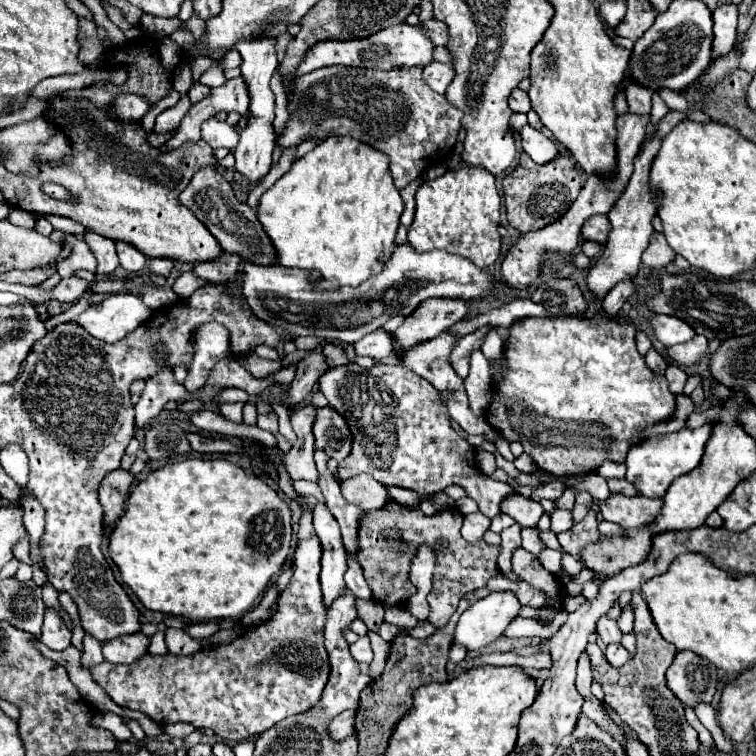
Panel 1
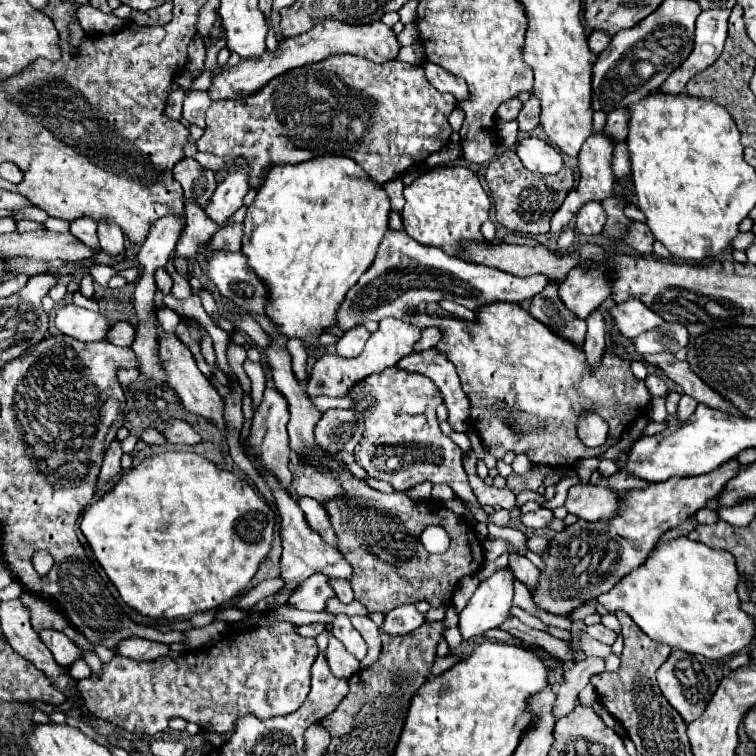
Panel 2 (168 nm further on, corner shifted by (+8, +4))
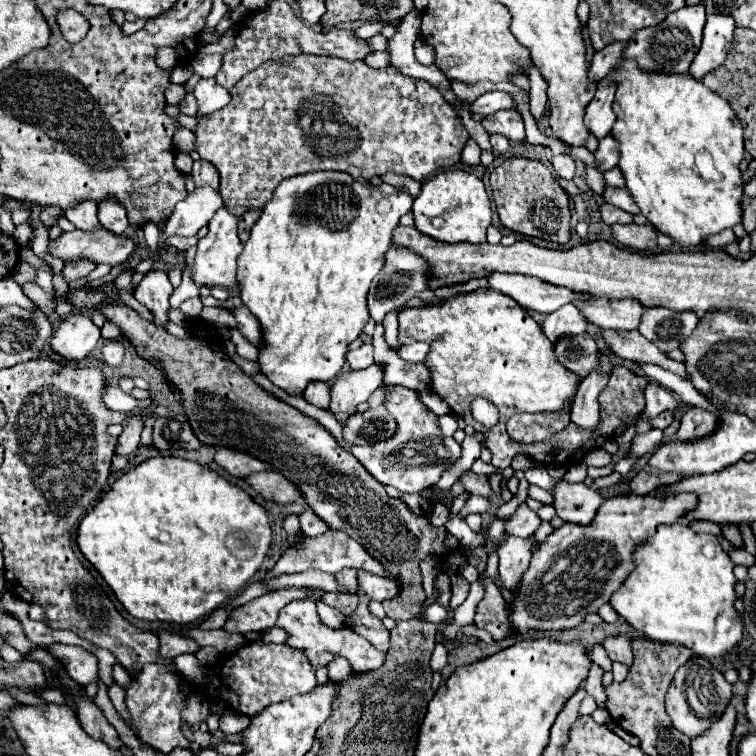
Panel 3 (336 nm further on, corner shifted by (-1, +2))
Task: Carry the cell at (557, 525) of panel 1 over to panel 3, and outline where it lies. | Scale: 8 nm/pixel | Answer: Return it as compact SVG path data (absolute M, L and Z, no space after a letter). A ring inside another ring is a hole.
M521 504L517 508L517 512L509 518L509 522L505 526L505 532L513 534L513 536L527 538L539 528L539 524L541 524L541 518L537 516L537 512L533 512L527 504Z

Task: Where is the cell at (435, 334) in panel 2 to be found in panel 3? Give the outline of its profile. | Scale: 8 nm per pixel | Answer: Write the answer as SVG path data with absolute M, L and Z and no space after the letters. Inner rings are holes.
M415 342L411 346L401 346L399 356L407 362L423 362L427 356L427 350L429 350L427 342Z

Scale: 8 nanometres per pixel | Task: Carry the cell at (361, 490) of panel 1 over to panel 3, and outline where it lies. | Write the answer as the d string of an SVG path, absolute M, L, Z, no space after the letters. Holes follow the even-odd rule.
M277 470L251 474L251 476L247 476L247 482L265 500L273 500L277 504L293 504L297 500L303 500L303 492L291 480L287 480L281 472L277 472Z

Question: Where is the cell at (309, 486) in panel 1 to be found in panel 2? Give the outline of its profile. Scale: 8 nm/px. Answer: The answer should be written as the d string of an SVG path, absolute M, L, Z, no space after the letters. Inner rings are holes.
M298 498L298 506L304 512L304 518L308 522L308 526L318 532L322 536L324 542L336 546L336 538L334 538L334 530L328 522L328 514L324 512L324 508L320 506L320 502L312 500L312 498Z

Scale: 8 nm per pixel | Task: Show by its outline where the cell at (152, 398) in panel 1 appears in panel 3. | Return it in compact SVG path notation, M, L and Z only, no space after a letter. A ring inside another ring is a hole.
M195 188L195 192L189 192L185 200L175 204L173 214L163 226L165 246L171 236L195 236L203 226L209 224L219 204L223 204L223 200L219 192L211 188Z

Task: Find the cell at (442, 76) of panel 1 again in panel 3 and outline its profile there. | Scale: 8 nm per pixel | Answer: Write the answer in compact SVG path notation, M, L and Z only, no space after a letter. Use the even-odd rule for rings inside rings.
M493 90L493 92L485 92L481 94L475 102L463 102L463 108L469 110L471 114L481 114L481 116L489 116L497 110L503 110L503 108L511 108L513 102L511 102L511 96L507 92L499 92L499 90Z

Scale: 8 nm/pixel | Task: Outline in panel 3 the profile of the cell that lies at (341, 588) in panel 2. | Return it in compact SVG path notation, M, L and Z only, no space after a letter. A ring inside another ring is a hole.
M347 568L343 572L337 572L335 574L335 582L339 584L341 590L345 590L349 594L357 594L357 576L355 576L355 570Z

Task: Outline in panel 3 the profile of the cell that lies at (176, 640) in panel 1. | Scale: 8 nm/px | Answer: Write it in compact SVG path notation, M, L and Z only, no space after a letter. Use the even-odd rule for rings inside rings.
M285 588L285 590L277 590L277 592L269 592L265 596L259 596L251 602L247 602L245 606L239 606L231 612L231 616L227 618L223 630L233 634L245 634L245 632L265 632L269 628L275 626L277 622L277 614L279 610L289 604L291 600L301 600L301 598L313 598L319 600L323 590L315 588L311 594L305 588Z

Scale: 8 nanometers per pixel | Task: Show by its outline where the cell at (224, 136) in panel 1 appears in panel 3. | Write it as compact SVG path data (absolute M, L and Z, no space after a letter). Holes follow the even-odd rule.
M215 78L199 80L199 84L193 90L193 96L197 98L197 108L199 108L197 116L199 118L205 118L205 116L217 112L219 108L225 108L231 102L229 90L219 86L215 82Z

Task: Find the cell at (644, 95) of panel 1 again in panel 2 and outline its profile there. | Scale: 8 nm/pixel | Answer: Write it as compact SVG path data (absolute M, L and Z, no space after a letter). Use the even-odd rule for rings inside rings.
M626 108L622 110L614 110L608 114L606 118L606 126L604 126L604 132L610 134L610 138L614 138L614 142L622 142L626 140L626 134L628 134L628 114L626 114Z

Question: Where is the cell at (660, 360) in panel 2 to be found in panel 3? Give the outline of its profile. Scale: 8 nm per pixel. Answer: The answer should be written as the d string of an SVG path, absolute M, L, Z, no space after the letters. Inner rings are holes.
M603 330L603 338L609 344L611 352L639 362L639 364L657 364L665 370L671 370L673 374L681 378L689 378L687 368L683 362L671 360L665 352L661 352L655 344L651 344L647 338L643 338L637 330L635 332L619 332L619 330Z

